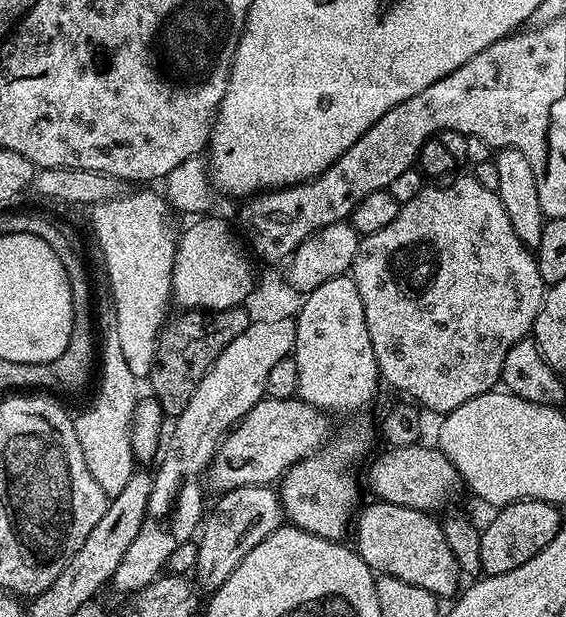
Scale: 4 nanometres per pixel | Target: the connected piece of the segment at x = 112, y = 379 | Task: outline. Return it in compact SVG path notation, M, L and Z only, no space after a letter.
M102 263L91 268L93 295L93 316L101 339L99 369L101 380L91 406L74 419L74 431L80 441L90 475L93 476L108 499L116 498L128 484L137 468L137 459L132 452L131 425L132 413L139 399L139 380L129 371L129 364L122 355L121 343L117 333L117 308L113 300L108 272Z

